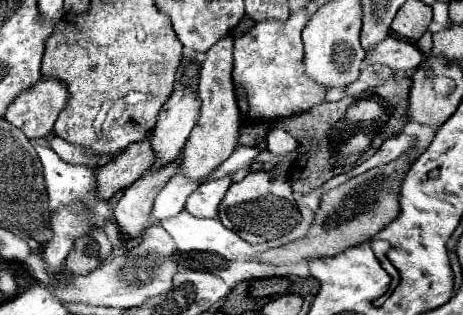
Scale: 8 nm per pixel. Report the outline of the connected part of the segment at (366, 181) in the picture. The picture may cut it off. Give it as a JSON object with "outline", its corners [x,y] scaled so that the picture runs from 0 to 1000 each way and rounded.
{"outline":[[[883,479],[879,492],[862,498],[857,511],[832,530],[810,530],[784,556],[754,568],[737,594],[706,606],[693,625],[689,670],[680,676],[676,714],[667,721],[663,746],[611,784],[564,803],[559,829],[577,841],[629,841],[650,822],[702,822],[741,803],[754,784],[797,765],[806,746],[814,746],[836,708],[844,708],[862,683],[866,562],[883,543],[888,517],[892,517],[892,479]]]}

